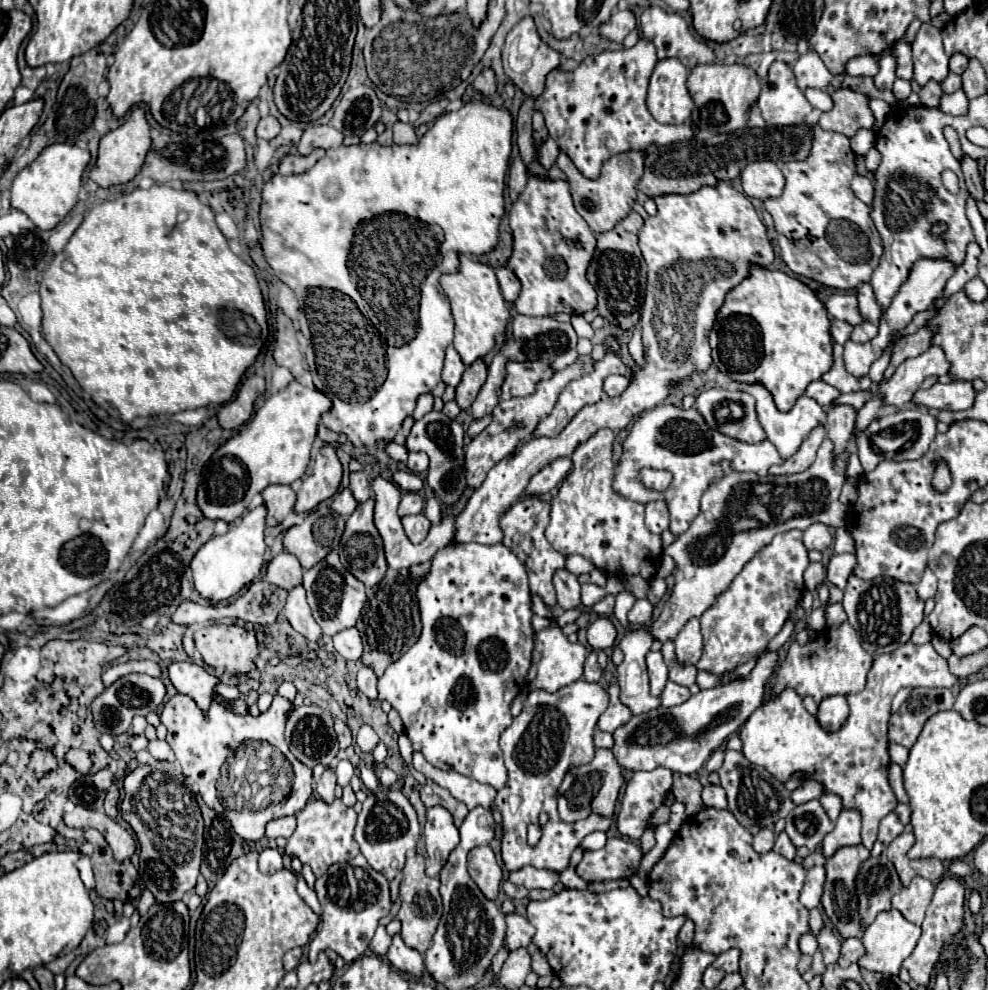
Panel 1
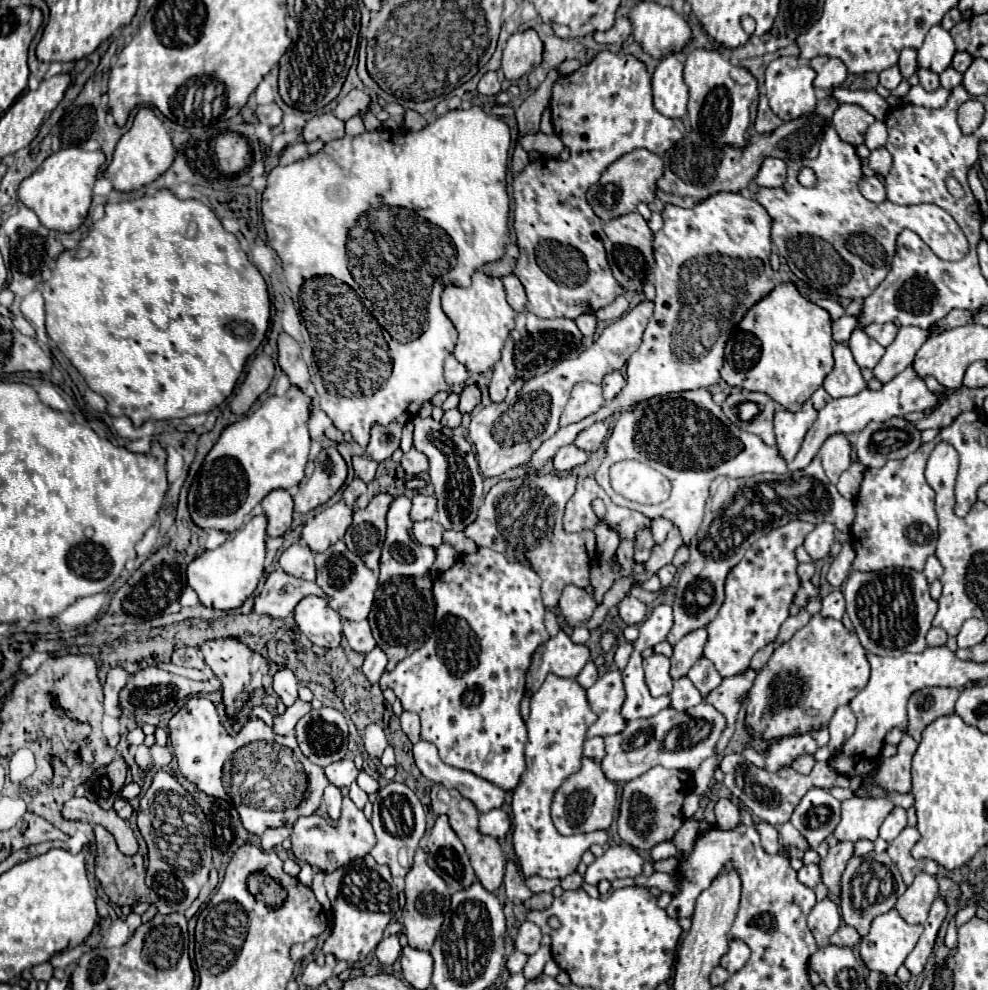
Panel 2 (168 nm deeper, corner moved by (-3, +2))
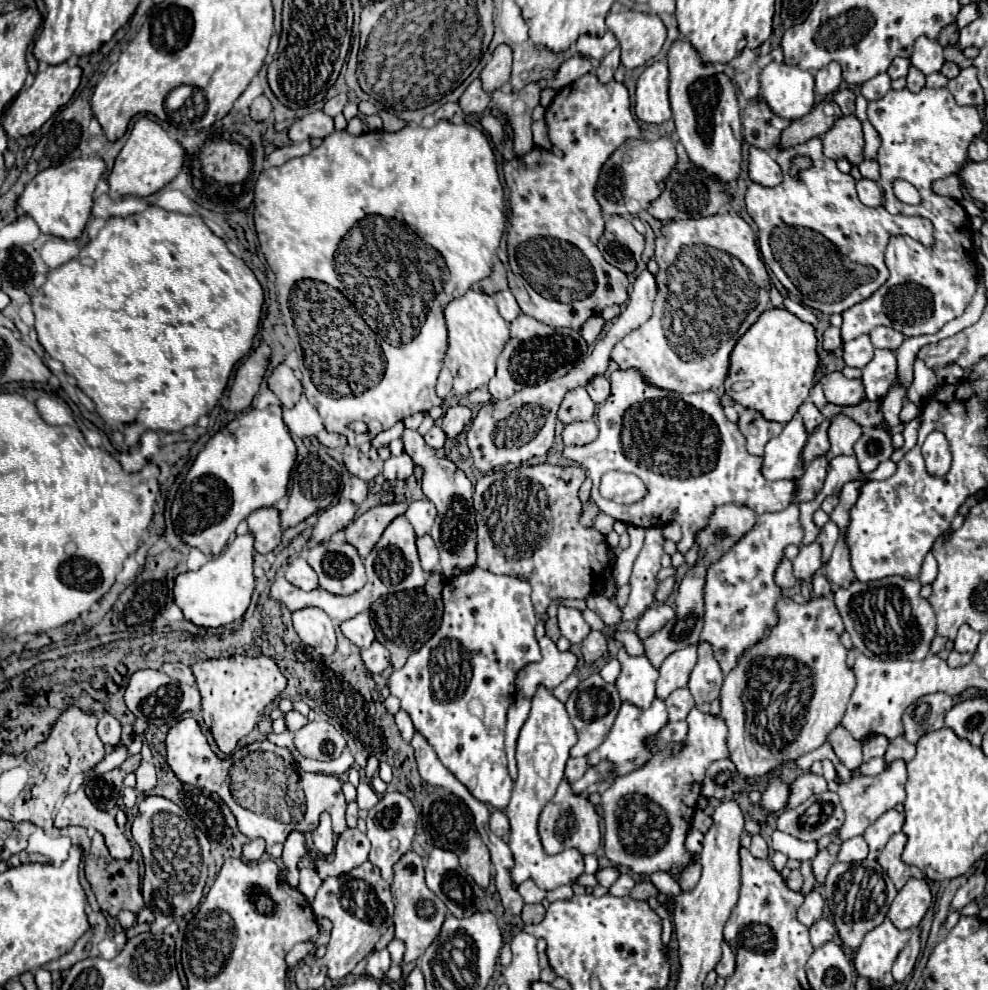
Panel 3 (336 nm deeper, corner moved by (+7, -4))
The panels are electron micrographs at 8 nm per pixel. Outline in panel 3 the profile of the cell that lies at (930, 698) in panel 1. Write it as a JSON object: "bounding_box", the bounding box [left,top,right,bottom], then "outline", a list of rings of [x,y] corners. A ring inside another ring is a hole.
{"bounding_box":[902,693,954,743],"outline":[[[932,693],[932,695],[920,697],[902,715],[904,737],[910,743],[916,743],[924,733],[944,727],[944,713],[952,705],[954,701],[948,693]]]}

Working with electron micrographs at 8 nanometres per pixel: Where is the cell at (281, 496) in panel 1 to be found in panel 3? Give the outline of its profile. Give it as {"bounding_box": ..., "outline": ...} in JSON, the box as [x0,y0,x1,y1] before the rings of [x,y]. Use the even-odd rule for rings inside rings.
{"bounding_box":[248,507,282,553],"outline":[[[262,507],[250,513],[248,529],[256,537],[254,549],[258,553],[270,553],[281,543],[282,527],[280,525],[280,515],[278,509],[274,507]]]}

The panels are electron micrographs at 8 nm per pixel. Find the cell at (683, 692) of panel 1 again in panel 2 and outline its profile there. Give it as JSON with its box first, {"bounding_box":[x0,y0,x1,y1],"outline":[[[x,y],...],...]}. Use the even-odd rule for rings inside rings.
{"bounding_box":[670,677,704,713],"outline":[[[682,677],[682,679],[674,681],[674,689],[670,693],[670,699],[672,699],[672,707],[680,713],[684,713],[690,707],[698,705],[700,701],[704,701],[700,691],[694,687],[694,683],[688,677]]]}

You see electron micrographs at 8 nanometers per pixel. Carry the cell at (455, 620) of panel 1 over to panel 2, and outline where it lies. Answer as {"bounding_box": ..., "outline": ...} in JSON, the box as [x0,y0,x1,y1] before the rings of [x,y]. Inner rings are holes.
{"bounding_box":[380,547,550,791],"outline":[[[480,547],[474,555],[462,555],[452,569],[448,569],[446,573],[442,573],[442,575],[438,575],[434,579],[434,599],[436,599],[436,623],[434,623],[432,637],[420,649],[416,649],[412,655],[408,655],[404,661],[400,661],[394,671],[386,671],[380,677],[380,687],[382,689],[392,687],[394,693],[396,693],[396,697],[402,701],[402,707],[406,711],[414,711],[414,713],[420,715],[420,721],[422,721],[422,739],[424,741],[432,741],[438,747],[440,759],[446,765],[470,771],[470,773],[474,773],[474,775],[478,775],[478,777],[494,783],[496,787],[500,787],[504,791],[510,791],[510,789],[514,789],[518,785],[520,775],[526,769],[526,761],[524,761],[526,725],[524,725],[522,715],[520,715],[520,699],[524,697],[526,671],[530,667],[530,659],[532,659],[532,653],[536,651],[536,647],[544,645],[544,641],[548,641],[548,637],[550,637],[548,631],[546,631],[546,627],[544,627],[546,607],[542,605],[542,599],[540,599],[540,577],[532,571],[532,567],[526,567],[526,565],[516,563],[516,561],[510,563],[510,561],[506,561],[506,557],[502,553],[486,549],[486,547]]]}

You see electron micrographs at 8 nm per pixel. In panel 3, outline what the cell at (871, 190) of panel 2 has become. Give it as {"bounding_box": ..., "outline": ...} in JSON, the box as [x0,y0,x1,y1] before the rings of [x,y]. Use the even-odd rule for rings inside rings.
{"bounding_box":[856,179,882,207],"outline":[[[860,179],[856,183],[856,191],[858,191],[858,199],[866,207],[880,207],[882,205],[882,189],[880,189],[880,185],[876,181]]]}

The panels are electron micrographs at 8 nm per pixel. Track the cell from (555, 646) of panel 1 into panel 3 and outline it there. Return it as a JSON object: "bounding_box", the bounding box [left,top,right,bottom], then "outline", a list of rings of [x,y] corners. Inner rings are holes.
{"bounding_box":[516,639,576,699],"outline":[[[540,639],[540,651],[542,659],[538,663],[530,663],[516,675],[516,694],[530,699],[536,691],[536,685],[542,683],[548,689],[558,687],[574,669],[576,669],[576,655],[566,651],[558,651],[558,647],[548,639]]]}

